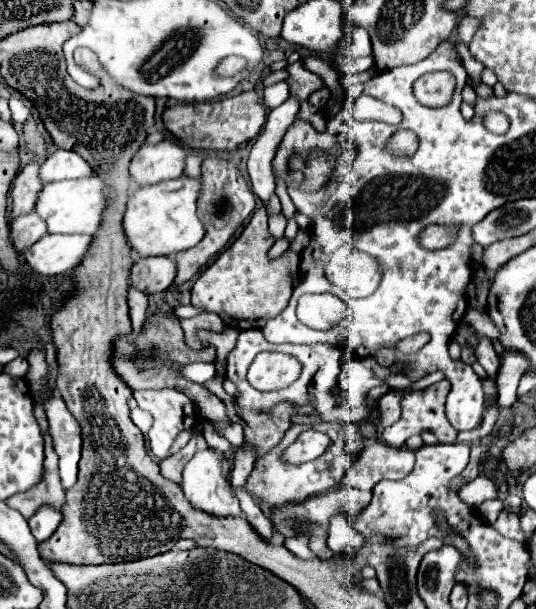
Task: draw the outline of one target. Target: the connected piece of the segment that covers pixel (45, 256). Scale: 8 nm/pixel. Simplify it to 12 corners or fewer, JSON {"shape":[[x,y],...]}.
{"shape":[[47,234],[25,252],[55,276],[81,264],[93,236]]}

